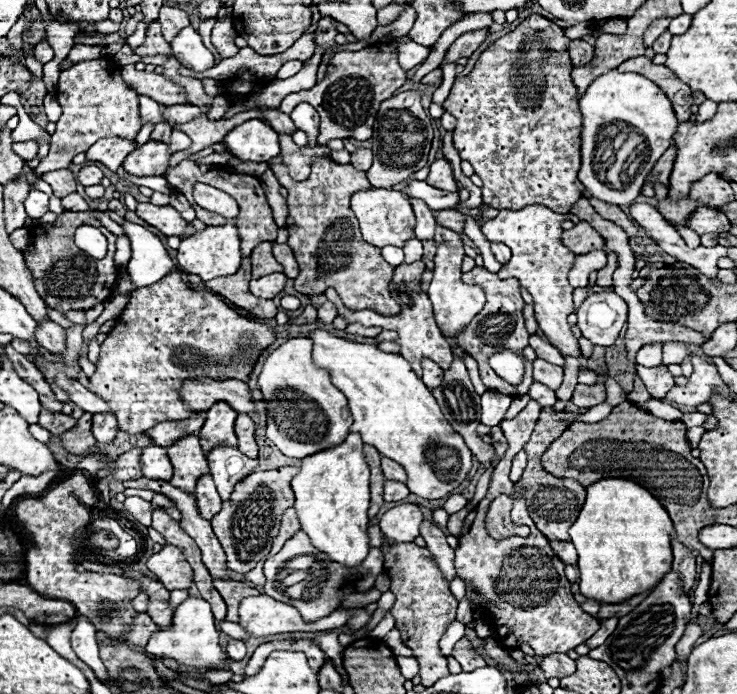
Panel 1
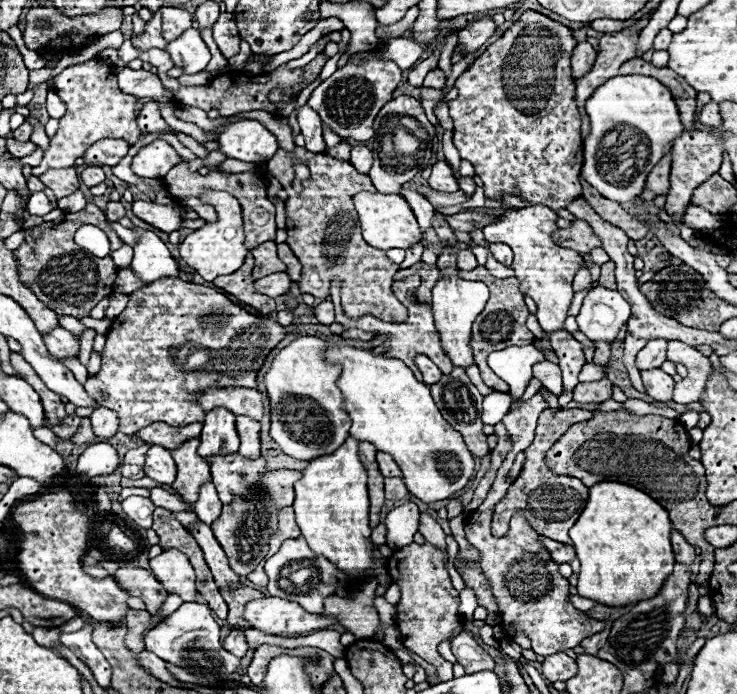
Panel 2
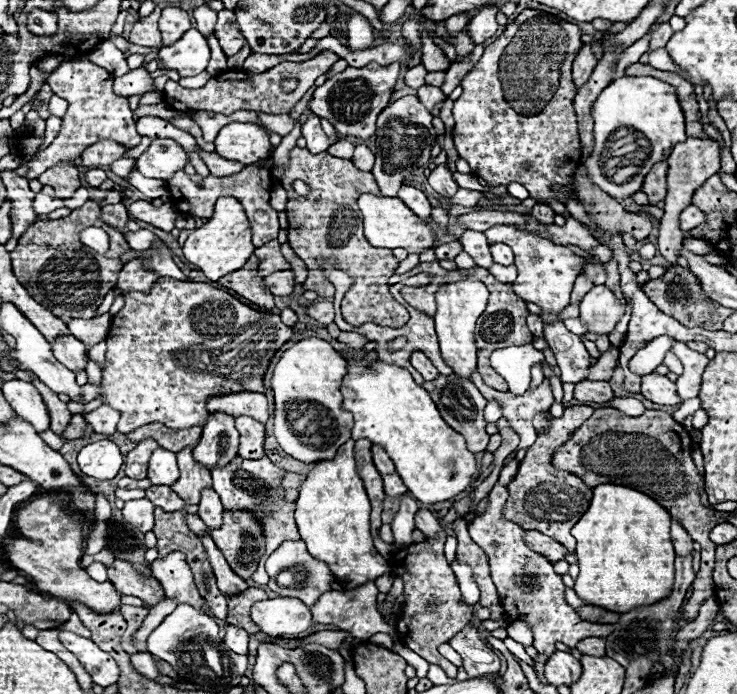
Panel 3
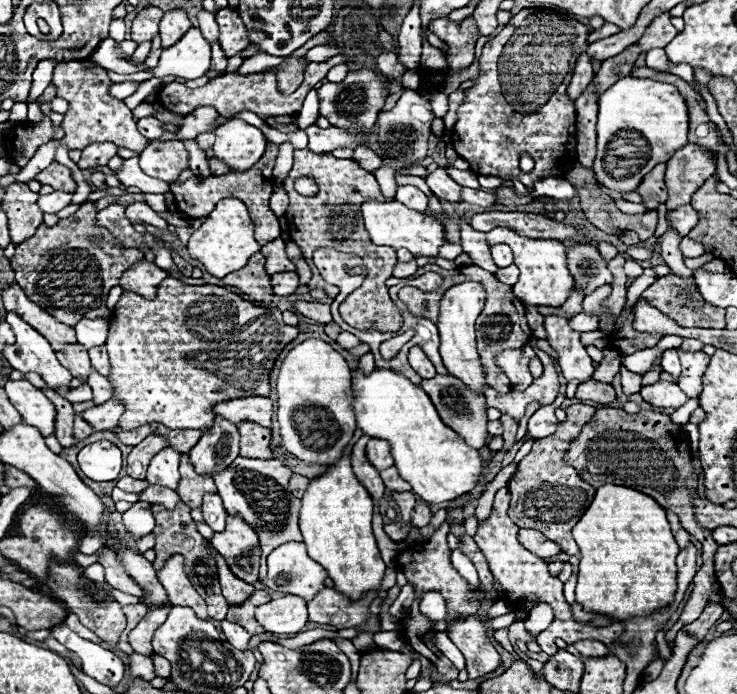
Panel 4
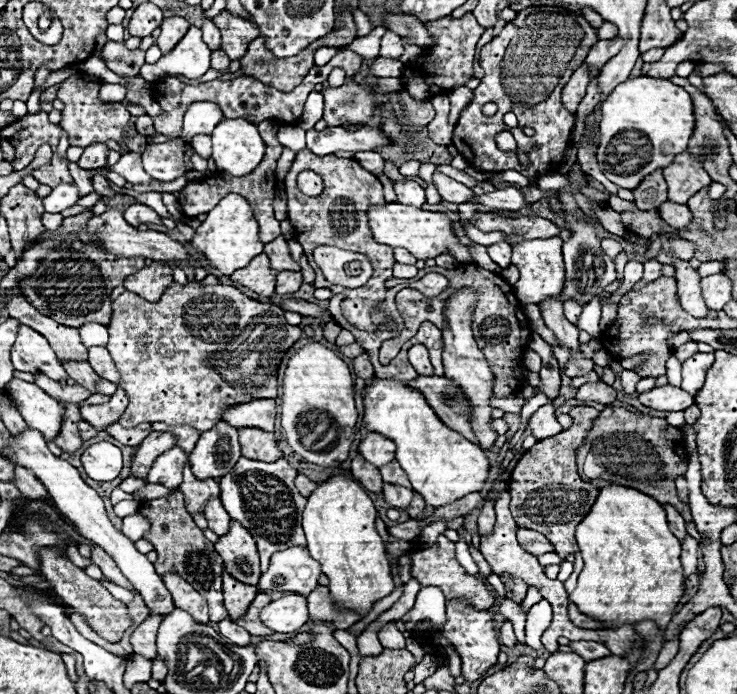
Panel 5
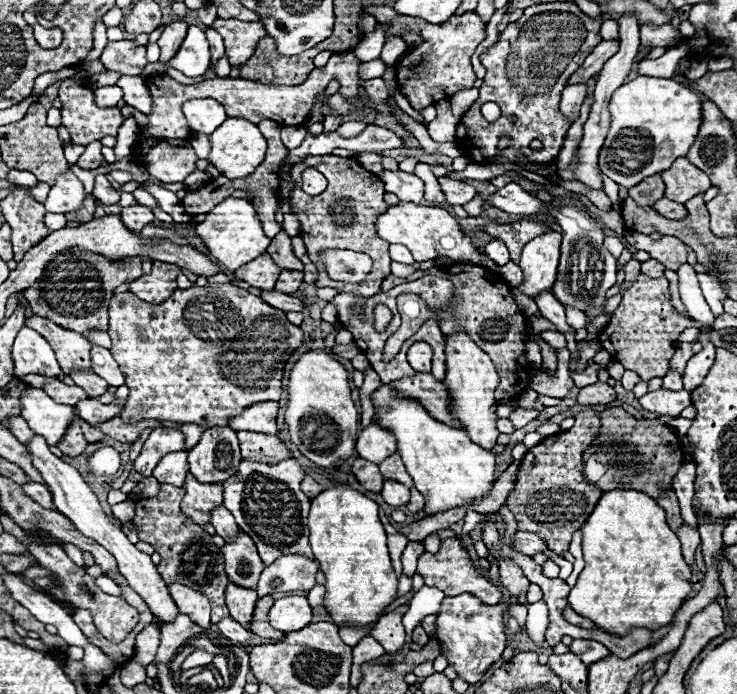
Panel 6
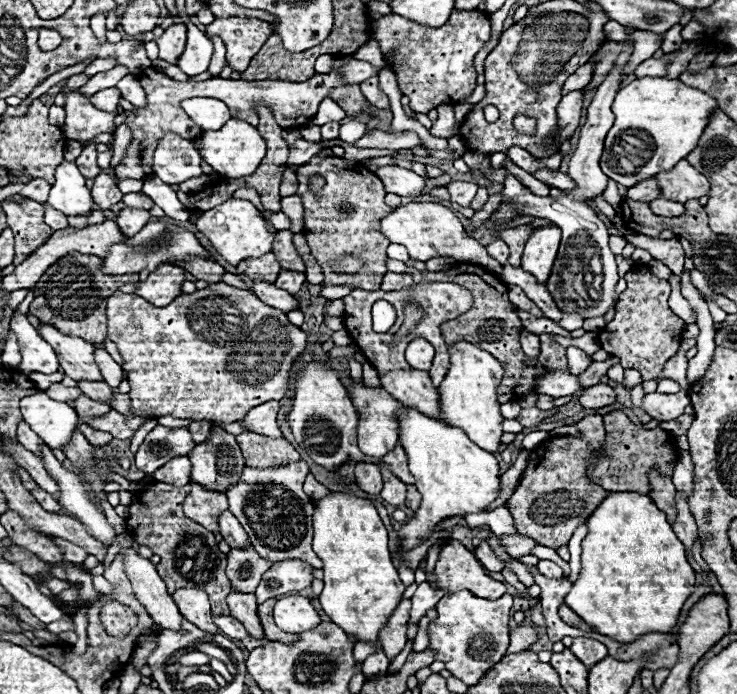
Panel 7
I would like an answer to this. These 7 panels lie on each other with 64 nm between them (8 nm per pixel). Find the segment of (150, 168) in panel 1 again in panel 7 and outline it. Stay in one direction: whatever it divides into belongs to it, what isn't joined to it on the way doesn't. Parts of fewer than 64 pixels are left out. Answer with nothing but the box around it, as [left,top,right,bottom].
[152,134,200,184]

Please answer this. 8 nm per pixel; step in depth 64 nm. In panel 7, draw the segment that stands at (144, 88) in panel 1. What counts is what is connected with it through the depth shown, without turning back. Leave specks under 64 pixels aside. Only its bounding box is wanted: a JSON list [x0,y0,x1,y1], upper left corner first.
[90,88,120,112]

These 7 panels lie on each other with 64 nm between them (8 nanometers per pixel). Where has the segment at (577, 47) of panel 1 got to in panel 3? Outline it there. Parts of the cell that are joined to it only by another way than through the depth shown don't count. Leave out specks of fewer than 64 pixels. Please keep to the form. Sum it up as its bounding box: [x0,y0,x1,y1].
[572,44,598,88]

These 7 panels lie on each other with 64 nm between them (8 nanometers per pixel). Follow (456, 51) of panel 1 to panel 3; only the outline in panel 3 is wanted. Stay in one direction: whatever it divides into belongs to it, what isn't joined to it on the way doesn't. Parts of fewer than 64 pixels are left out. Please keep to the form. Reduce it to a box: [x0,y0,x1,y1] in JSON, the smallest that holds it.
[466,6,498,46]

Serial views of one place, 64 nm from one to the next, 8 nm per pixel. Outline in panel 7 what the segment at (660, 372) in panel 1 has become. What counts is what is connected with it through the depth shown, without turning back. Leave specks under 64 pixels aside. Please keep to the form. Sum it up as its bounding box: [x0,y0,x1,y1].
[642,390,690,422]

